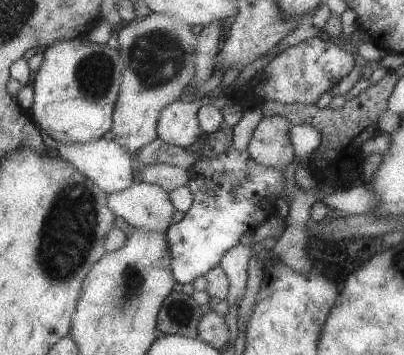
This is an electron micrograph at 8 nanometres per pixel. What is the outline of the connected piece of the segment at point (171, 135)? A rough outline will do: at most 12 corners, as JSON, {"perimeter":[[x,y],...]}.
{"perimeter":[[176,99],[160,111],[157,135],[188,148],[203,134],[202,103]]}

